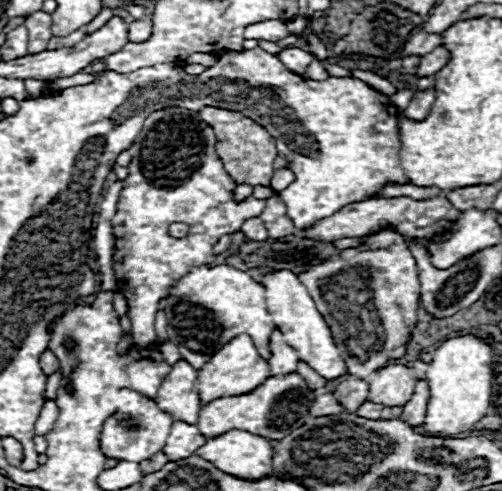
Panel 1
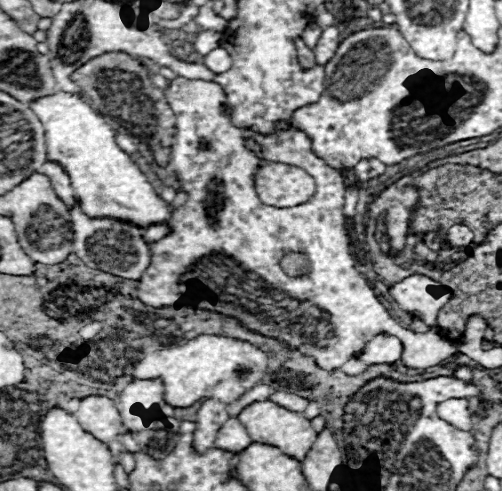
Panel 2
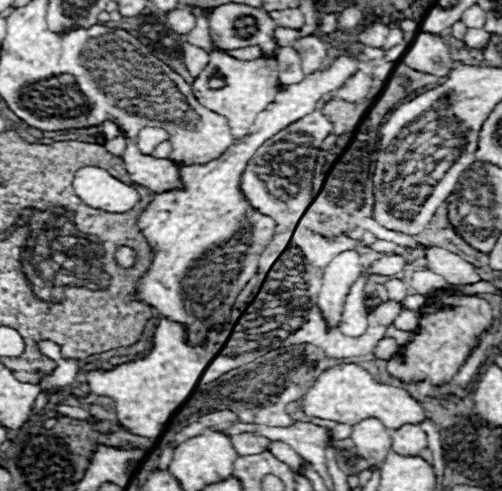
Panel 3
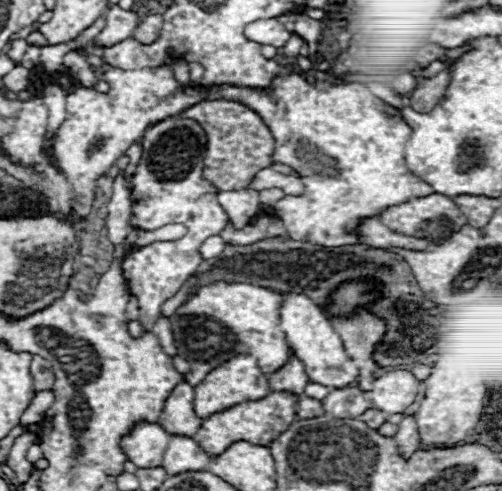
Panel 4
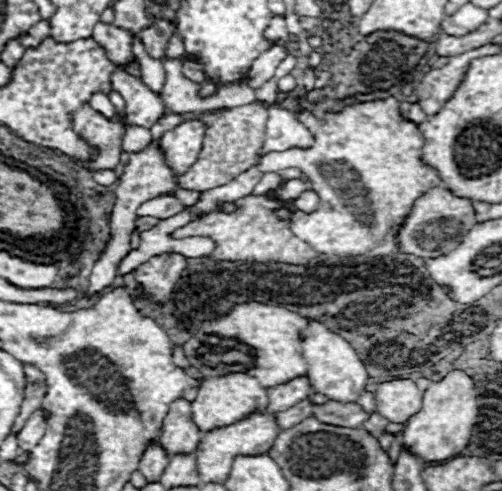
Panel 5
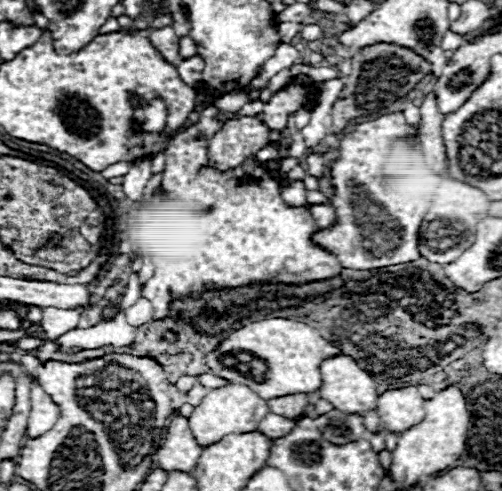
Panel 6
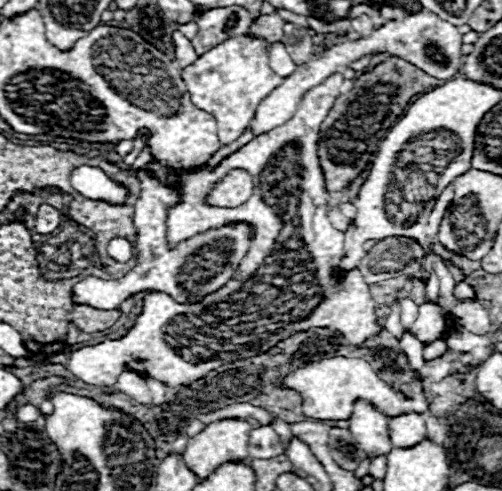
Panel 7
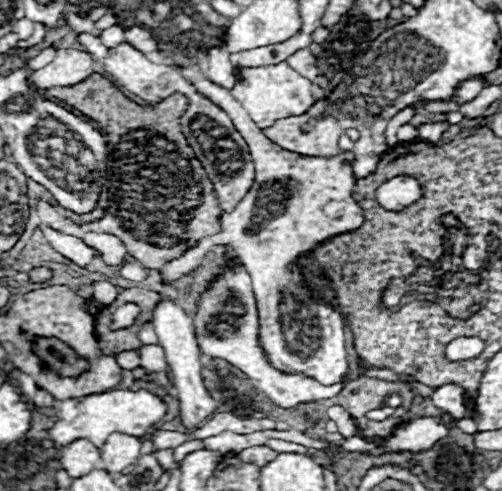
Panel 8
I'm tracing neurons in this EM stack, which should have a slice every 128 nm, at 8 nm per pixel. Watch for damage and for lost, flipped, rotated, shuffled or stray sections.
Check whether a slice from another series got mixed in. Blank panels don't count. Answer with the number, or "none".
none

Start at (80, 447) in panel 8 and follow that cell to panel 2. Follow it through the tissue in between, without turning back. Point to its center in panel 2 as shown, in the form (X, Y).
(99, 415)

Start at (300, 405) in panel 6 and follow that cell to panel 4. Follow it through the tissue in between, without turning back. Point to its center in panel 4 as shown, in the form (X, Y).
(293, 378)

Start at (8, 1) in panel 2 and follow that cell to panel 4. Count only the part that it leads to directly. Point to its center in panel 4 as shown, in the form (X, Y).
(452, 33)

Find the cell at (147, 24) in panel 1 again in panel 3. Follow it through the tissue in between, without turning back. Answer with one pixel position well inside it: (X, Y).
(195, 58)

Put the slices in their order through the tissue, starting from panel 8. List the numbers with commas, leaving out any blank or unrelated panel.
8, 3, 7, 2, 6, 5, 4, 1

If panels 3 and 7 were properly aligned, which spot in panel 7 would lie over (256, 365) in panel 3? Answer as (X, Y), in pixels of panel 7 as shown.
(263, 369)

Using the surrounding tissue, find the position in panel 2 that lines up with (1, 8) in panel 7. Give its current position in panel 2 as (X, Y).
(500, 8)

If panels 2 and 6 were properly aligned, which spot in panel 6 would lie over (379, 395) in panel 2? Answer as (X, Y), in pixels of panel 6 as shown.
(122, 395)

